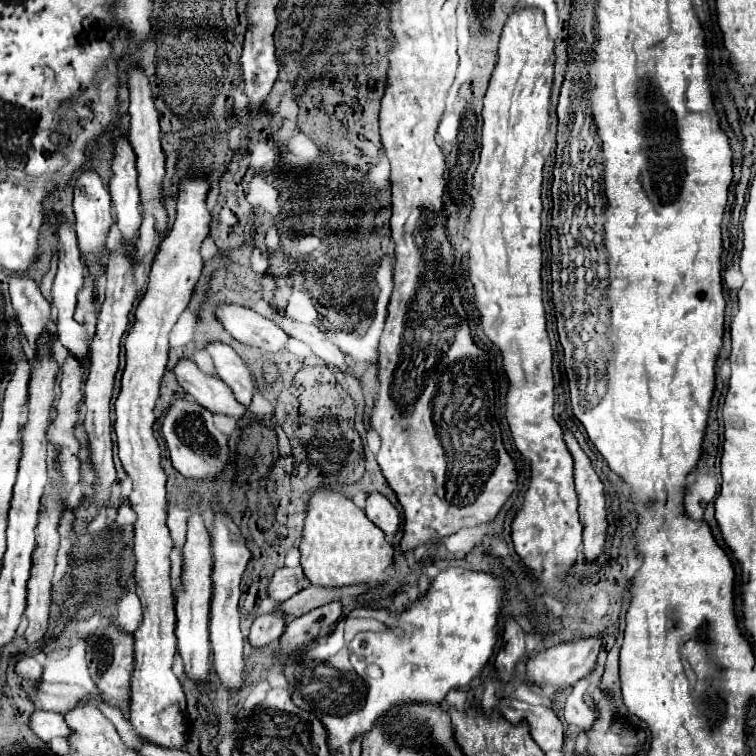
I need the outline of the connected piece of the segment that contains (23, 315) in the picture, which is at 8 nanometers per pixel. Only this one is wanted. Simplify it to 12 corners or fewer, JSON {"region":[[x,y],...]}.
{"region":[[26,275],[8,277],[12,307],[30,347],[56,333],[52,307]]}

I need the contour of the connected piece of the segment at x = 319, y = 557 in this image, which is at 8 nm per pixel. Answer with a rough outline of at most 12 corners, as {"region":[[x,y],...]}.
{"region":[[380,493],[364,511],[310,495],[298,551],[312,585],[386,581],[398,531]]}

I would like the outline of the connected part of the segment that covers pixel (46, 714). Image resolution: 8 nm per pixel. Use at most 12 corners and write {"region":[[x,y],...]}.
{"region":[[34,711],[30,729],[42,741],[68,737],[64,717],[54,711]]}

